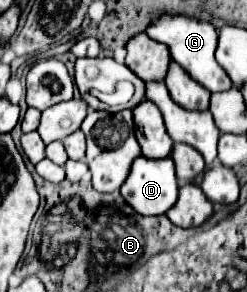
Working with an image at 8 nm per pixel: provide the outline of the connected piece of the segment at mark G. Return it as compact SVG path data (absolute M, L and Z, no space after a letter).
M161 16L147 28L147 34L161 42L167 44L171 50L171 58L191 74L195 82L199 82L203 88L207 88L211 94L215 92L225 92L231 88L231 80L223 72L223 68L215 60L215 48L217 48L217 32L209 22L201 22L195 18L185 18L185 16Z

